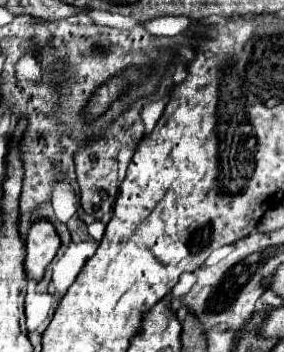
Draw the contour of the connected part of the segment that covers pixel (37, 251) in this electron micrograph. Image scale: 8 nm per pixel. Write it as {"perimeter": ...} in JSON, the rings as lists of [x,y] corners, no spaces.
{"perimeter":[[[37,220],[27,232],[27,256],[25,256],[25,274],[33,282],[41,282],[47,264],[55,258],[61,240],[47,220]]]}

